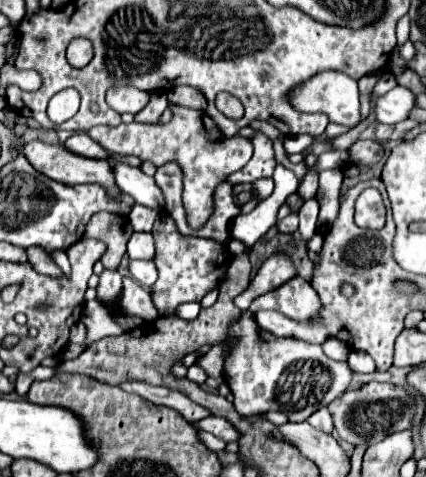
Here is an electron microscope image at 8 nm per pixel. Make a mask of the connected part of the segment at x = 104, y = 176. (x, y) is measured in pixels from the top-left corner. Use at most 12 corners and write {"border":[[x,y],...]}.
{"border":[[28,142],[28,162],[62,184],[104,184],[118,194],[108,160],[76,156],[62,144]]}

